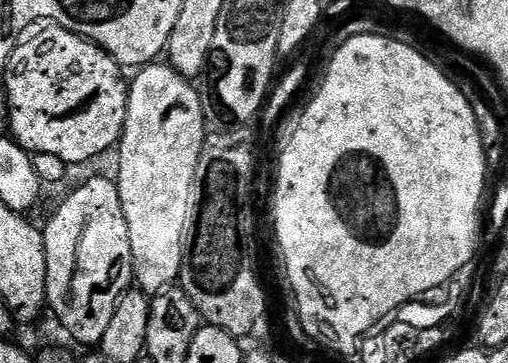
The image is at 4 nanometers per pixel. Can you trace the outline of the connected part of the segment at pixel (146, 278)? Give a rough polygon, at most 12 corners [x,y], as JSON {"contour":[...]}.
{"contour":[[169,64],[128,85],[116,180],[134,281],[182,272],[208,126]]}

